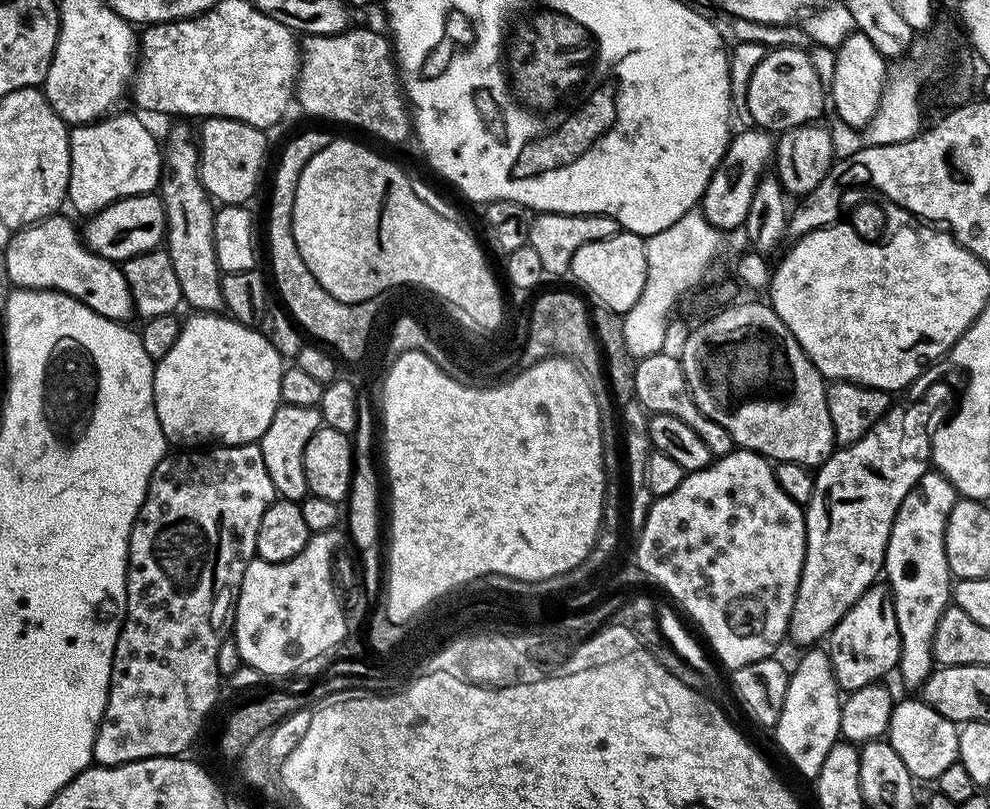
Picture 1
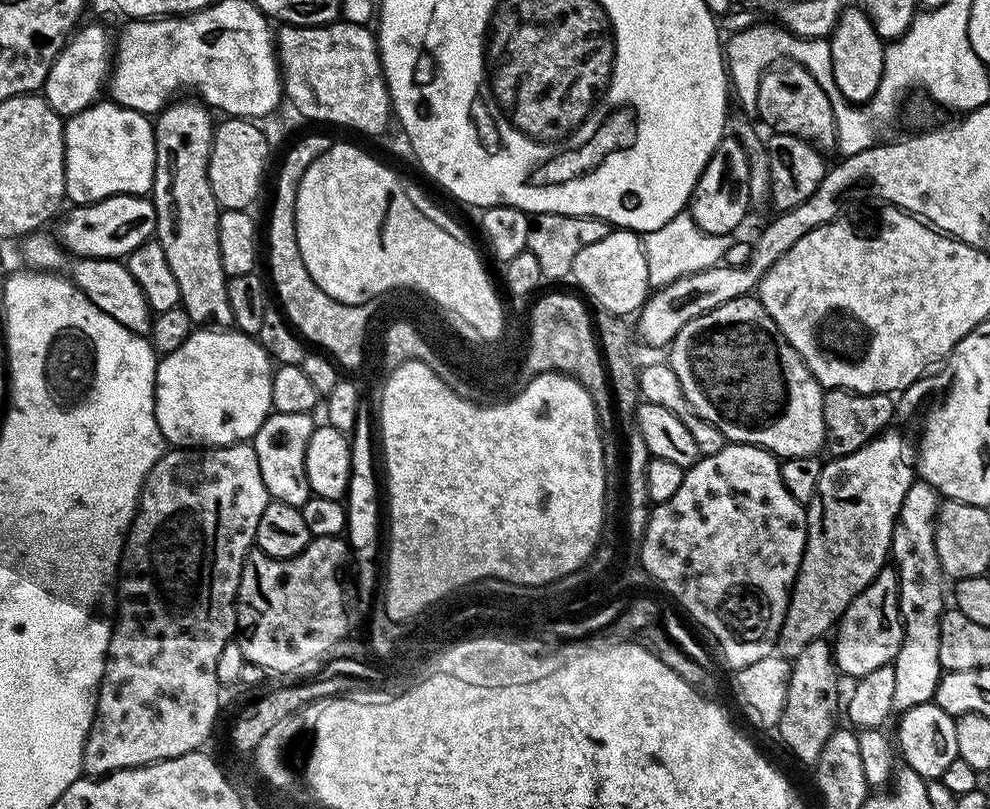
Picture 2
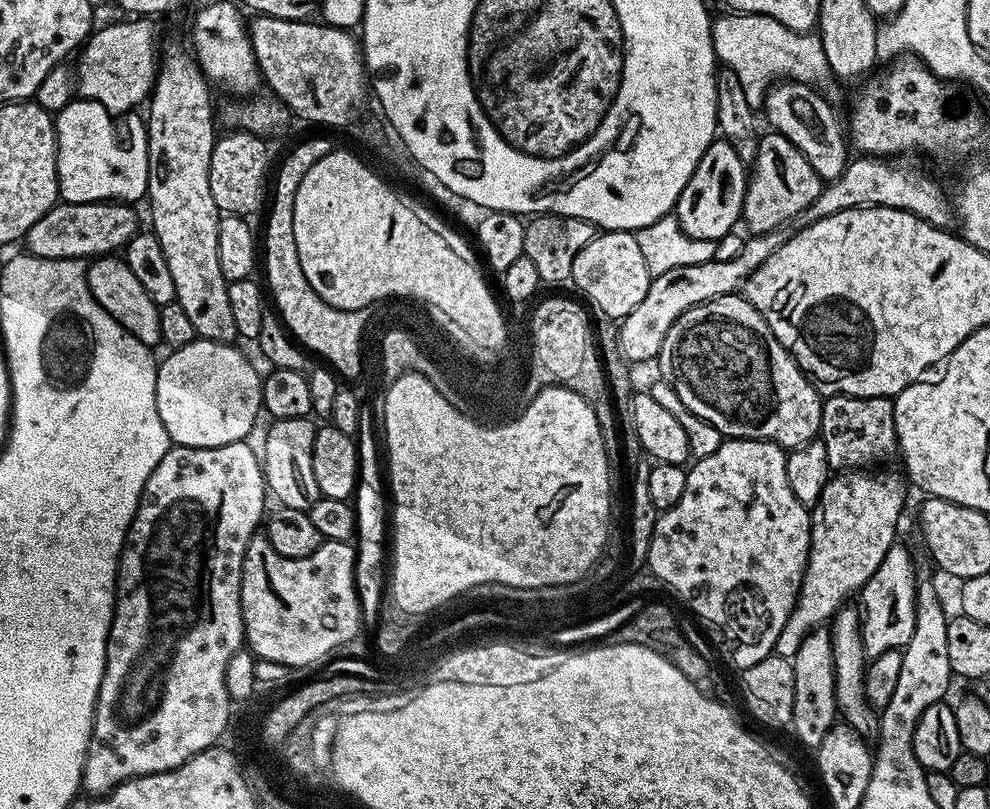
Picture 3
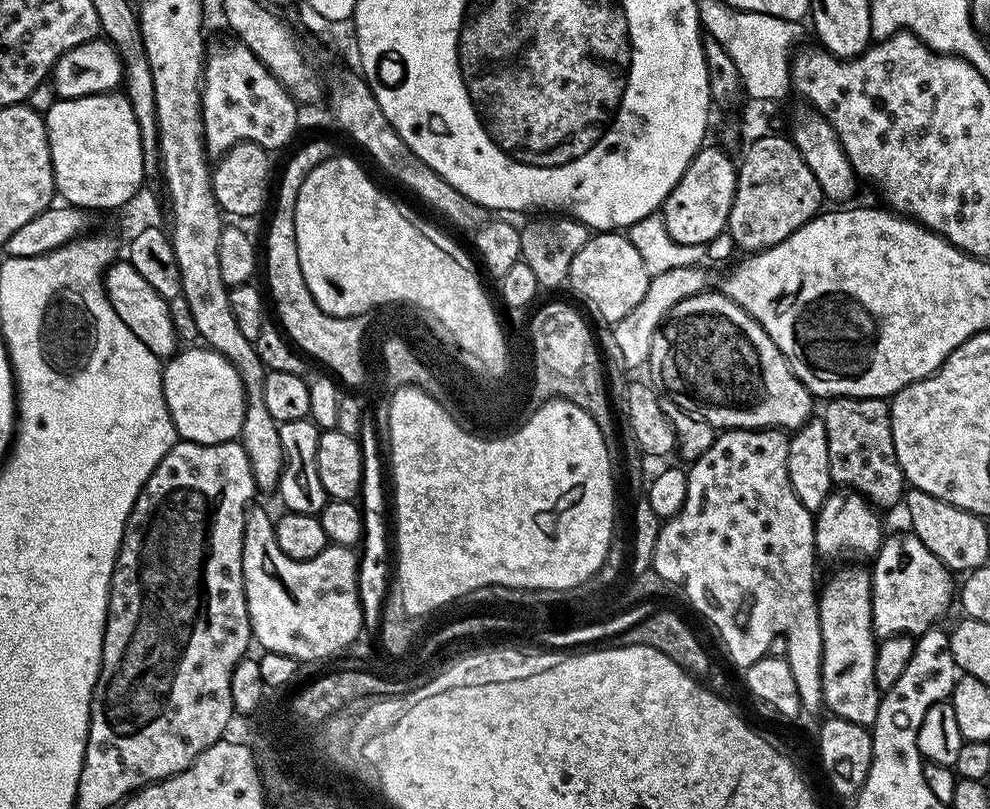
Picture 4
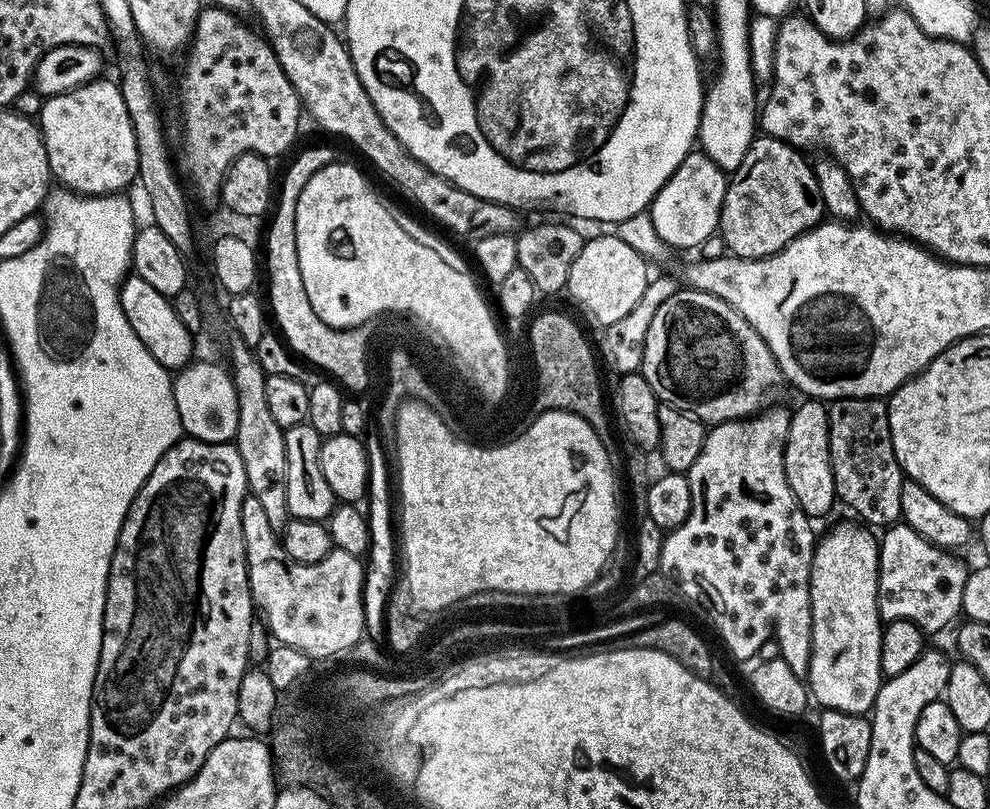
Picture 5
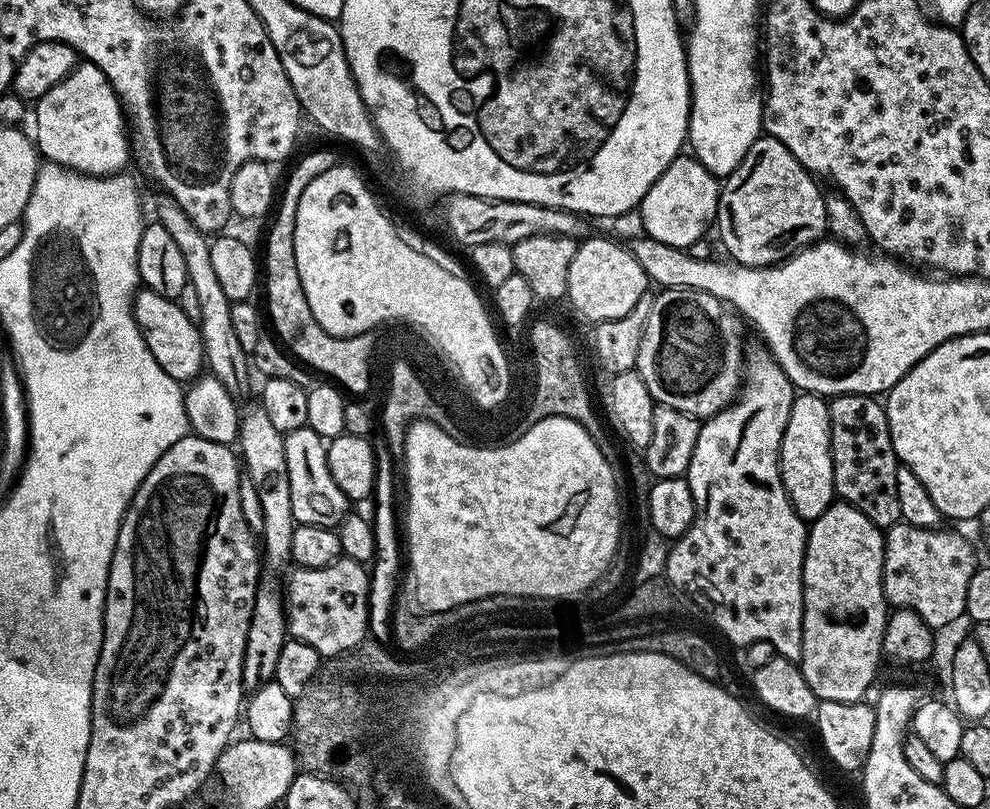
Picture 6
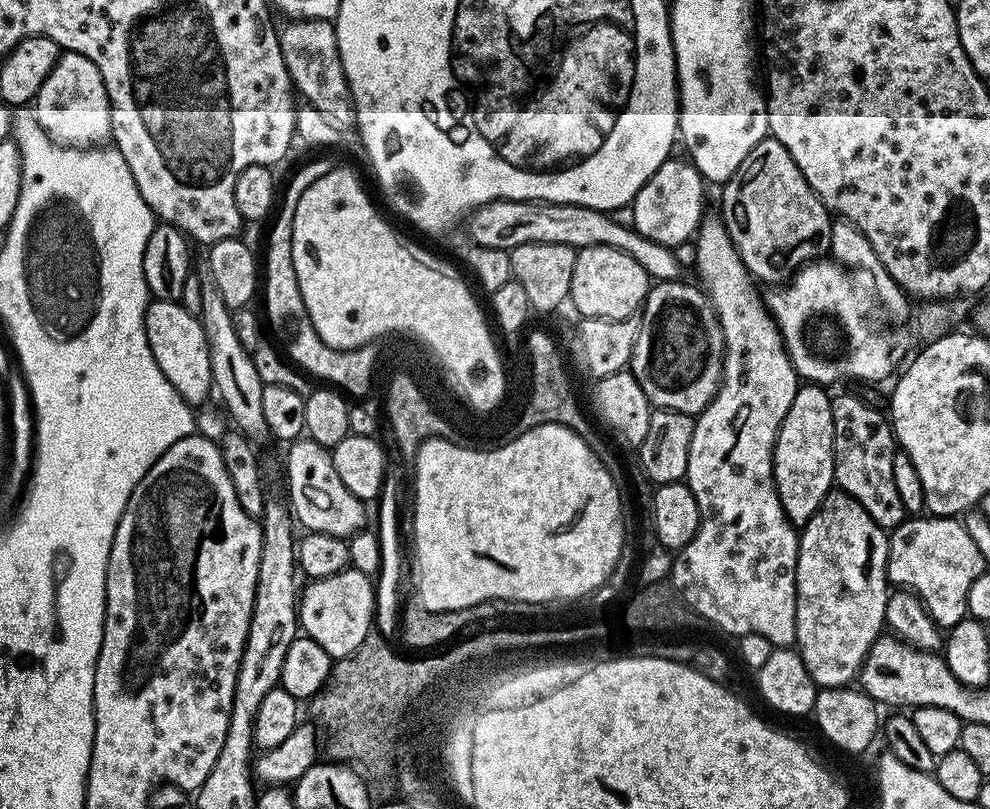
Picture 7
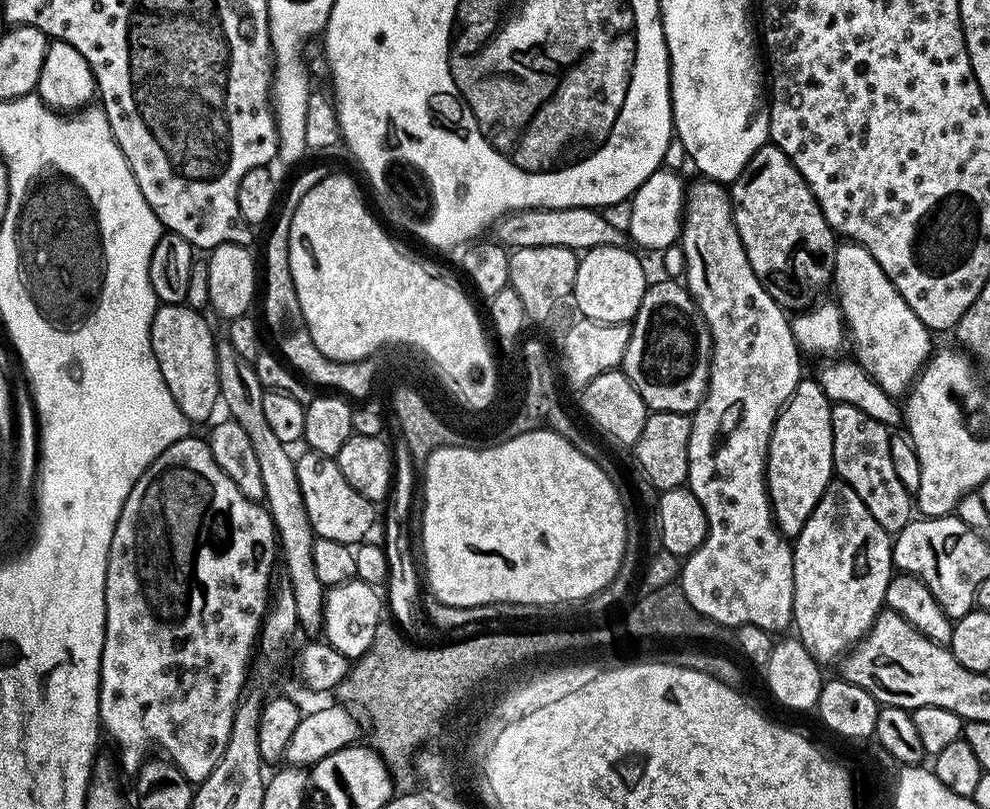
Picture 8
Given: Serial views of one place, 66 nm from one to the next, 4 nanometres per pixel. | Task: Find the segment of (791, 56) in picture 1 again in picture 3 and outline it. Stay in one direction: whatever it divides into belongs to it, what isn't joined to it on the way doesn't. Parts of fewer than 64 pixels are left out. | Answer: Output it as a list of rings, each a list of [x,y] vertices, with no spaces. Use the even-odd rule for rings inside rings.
[[[789,78],[774,83],[765,94],[762,112],[768,115],[767,127],[790,138],[790,142],[802,150],[810,166],[814,166],[814,174],[818,174],[821,181],[837,180],[842,170],[846,170],[850,159],[850,142],[846,137],[845,125],[841,117],[840,120],[836,117],[837,109],[829,105],[812,86]]]

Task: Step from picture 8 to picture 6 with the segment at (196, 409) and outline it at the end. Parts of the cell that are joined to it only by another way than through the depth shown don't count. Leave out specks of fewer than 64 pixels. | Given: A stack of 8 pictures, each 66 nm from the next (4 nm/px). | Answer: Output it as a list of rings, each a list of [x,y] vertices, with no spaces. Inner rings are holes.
[[[140,290],[137,291],[136,298],[132,302],[132,313],[150,354],[154,354],[158,366],[162,366],[162,370],[166,370],[170,378],[191,382],[201,375],[206,361],[200,326],[197,321],[186,318],[186,314],[182,314],[177,301],[157,292]]]

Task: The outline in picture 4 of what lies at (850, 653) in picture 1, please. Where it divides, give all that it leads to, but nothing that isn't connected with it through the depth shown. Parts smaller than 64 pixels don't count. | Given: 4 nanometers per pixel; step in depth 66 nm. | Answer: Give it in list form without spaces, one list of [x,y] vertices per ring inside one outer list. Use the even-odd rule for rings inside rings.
[[[911,531],[896,532],[885,535],[880,549],[876,551],[870,564],[872,574],[872,631],[877,637],[885,636],[921,636],[929,632],[931,628],[941,623],[940,619],[948,612],[948,607],[954,604],[954,580],[953,572],[946,565],[934,558],[926,546]]]

